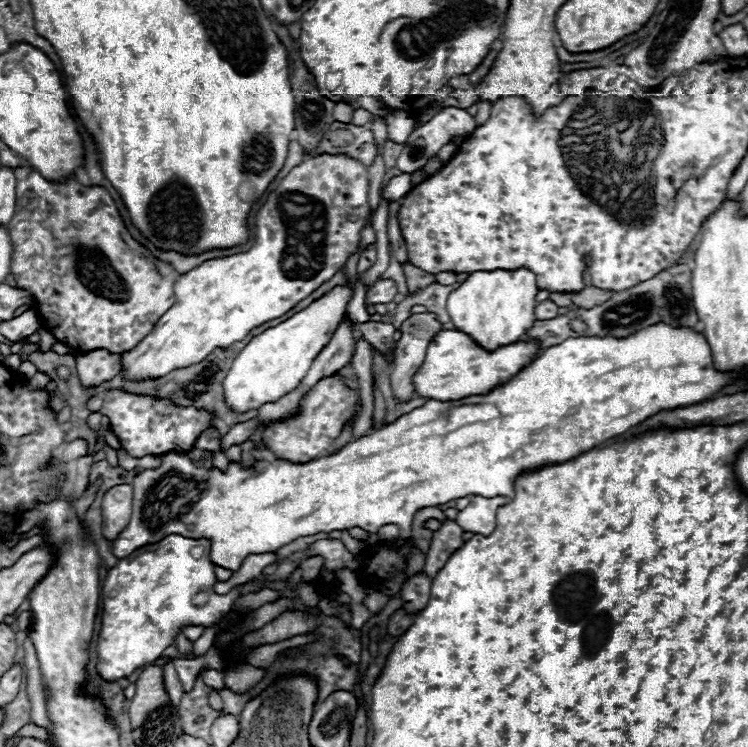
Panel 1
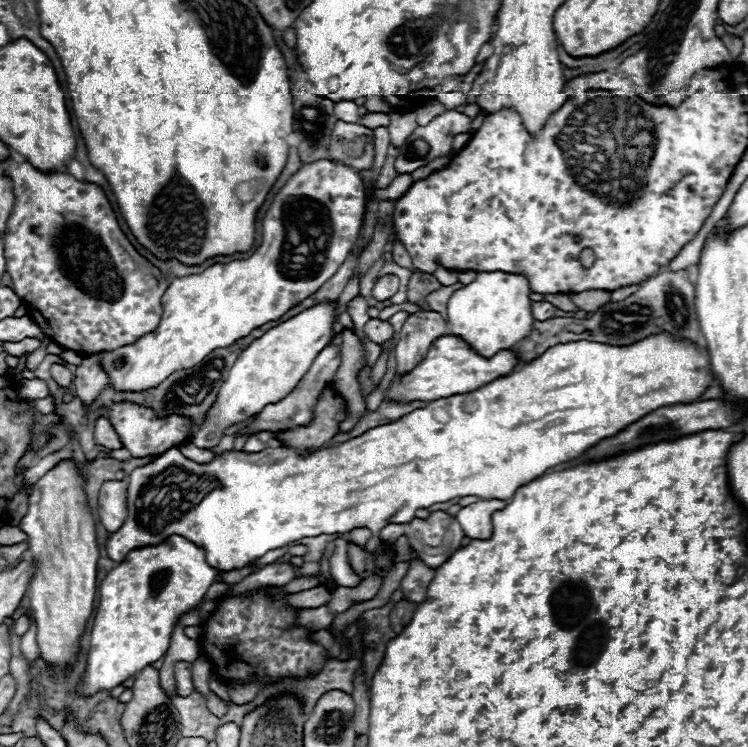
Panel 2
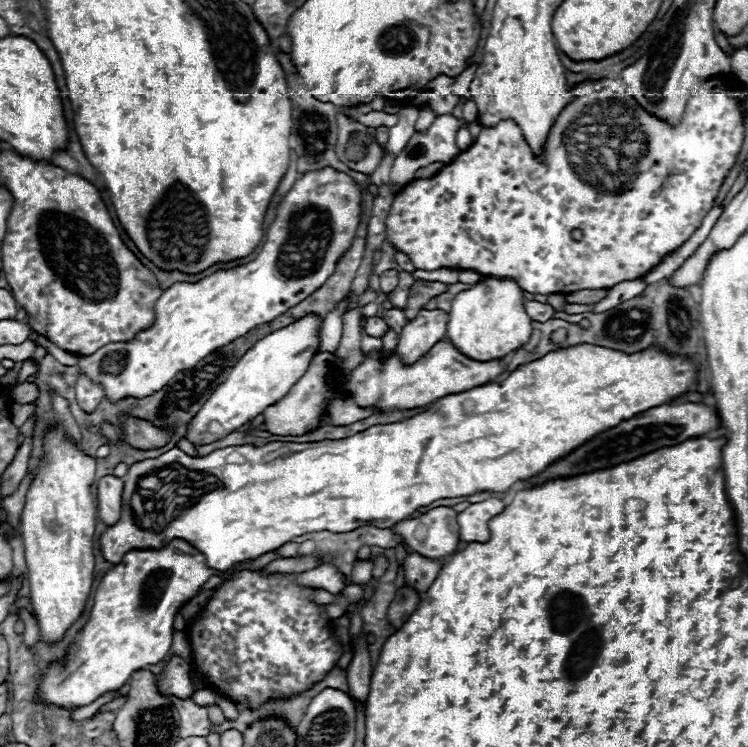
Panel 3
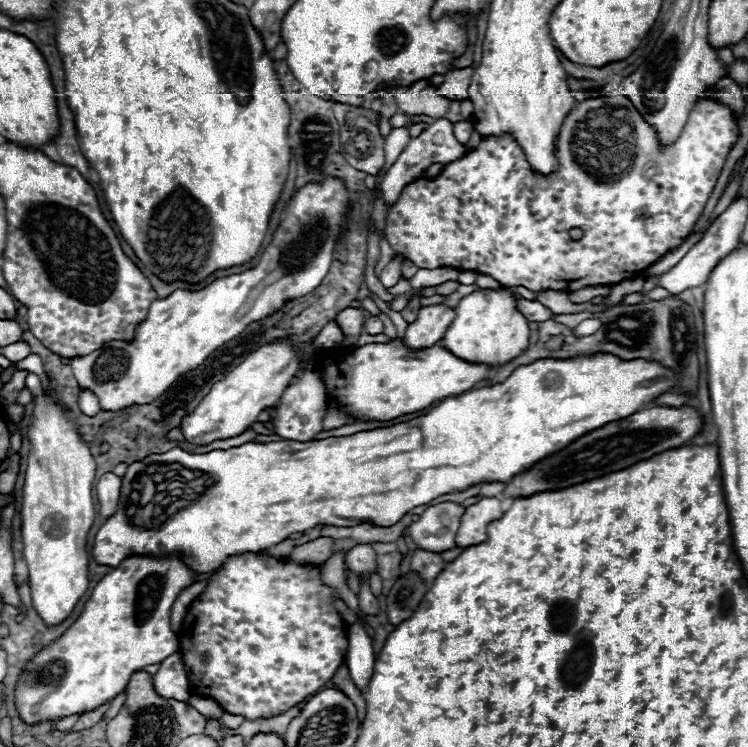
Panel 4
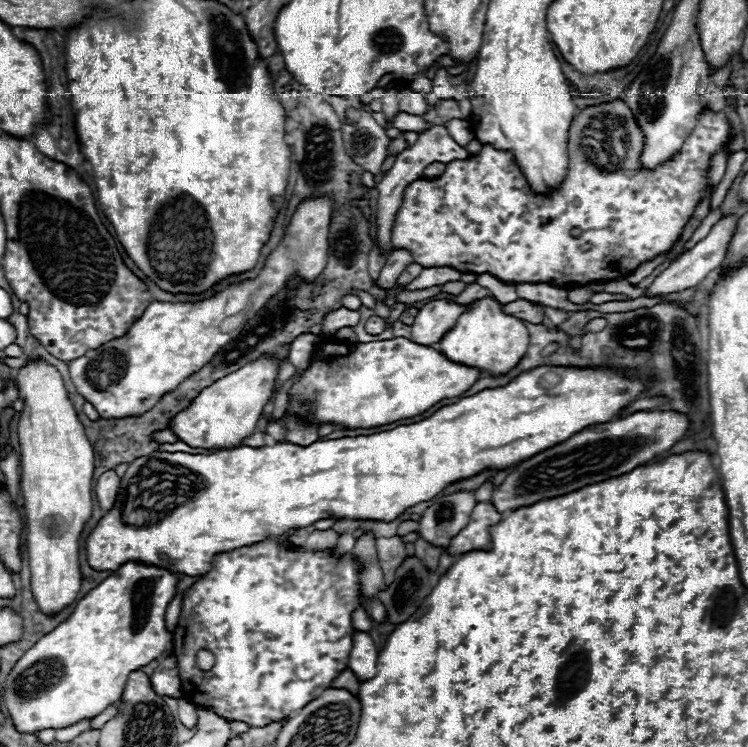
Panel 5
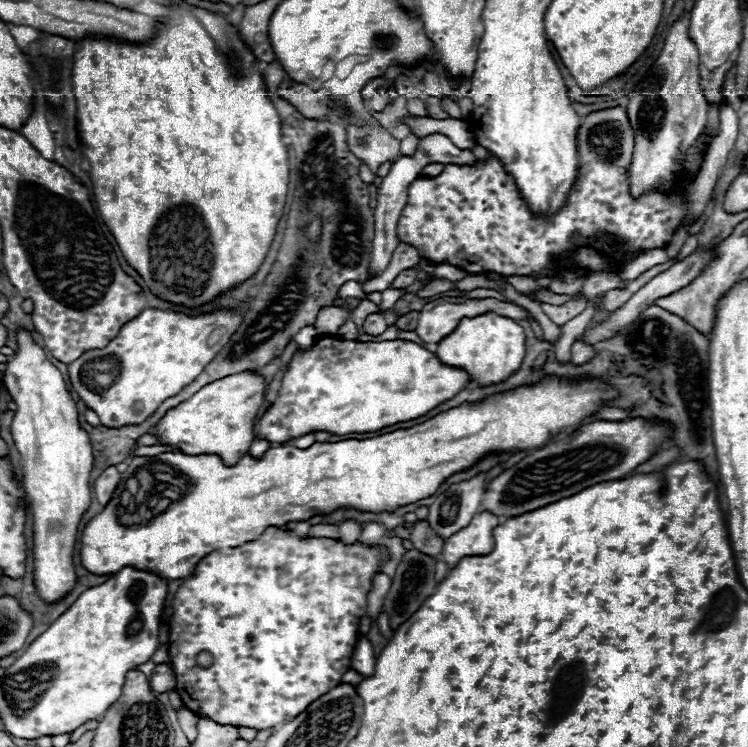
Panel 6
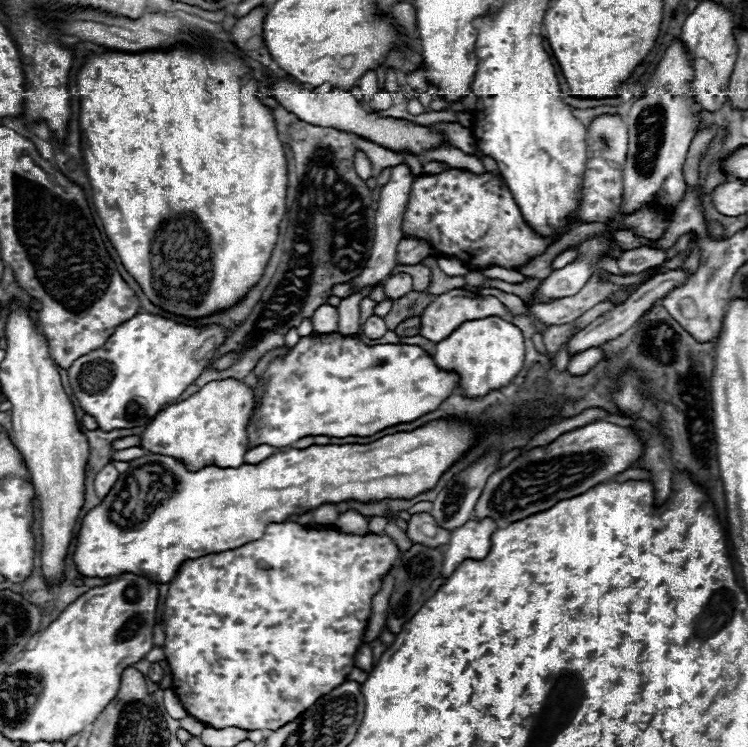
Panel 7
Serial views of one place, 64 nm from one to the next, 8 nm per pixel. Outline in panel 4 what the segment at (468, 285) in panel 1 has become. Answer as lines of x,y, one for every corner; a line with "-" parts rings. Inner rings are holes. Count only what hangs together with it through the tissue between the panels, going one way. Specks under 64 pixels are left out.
504,288
504,290
480,290
462,298
462,302
456,306
456,318
448,326
440,344
460,360
474,364
504,366
518,354
522,354
522,350
526,350
528,338
530,338
528,320
522,314
518,314
516,298
512,298
510,288

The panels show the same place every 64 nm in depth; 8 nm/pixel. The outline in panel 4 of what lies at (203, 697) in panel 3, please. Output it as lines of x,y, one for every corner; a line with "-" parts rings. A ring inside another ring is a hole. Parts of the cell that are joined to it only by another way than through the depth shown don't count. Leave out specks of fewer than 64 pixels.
190,696
190,704
192,704
202,716
206,716
206,718
216,718
216,720
220,720
220,724
222,724
222,710
216,708
218,704
216,704
214,700
210,700
210,698

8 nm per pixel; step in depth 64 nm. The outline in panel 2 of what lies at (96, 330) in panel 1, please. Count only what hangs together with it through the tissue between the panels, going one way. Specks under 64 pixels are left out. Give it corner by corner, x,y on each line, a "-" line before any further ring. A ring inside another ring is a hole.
12,158
2,162
2,170
12,180
16,196
14,214
4,232
6,272
14,282
12,290
26,304
36,326
62,348
78,354
126,346
154,330
162,316
160,298
168,282
134,262
140,258
136,258
136,250
120,230
102,188
92,182
80,182
66,172
42,172
28,162
14,162

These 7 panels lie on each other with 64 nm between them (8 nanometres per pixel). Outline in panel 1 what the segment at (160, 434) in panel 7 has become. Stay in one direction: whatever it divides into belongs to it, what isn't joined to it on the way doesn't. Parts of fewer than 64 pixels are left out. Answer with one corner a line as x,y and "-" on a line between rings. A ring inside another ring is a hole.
336,286
302,312
252,338
252,342
232,362
232,368
224,378
226,406
238,414
244,414
248,410
258,410
262,404
276,402
278,398
294,390
310,370
310,364
320,354
322,346
330,342
334,330
342,322
342,316
346,314
346,304
350,298
352,290
348,286
-
214,426
206,428
206,430
196,438
194,446
196,446
196,448
202,448
202,450
212,450
212,452
216,452
216,450
220,448
220,444
218,444
218,434
212,434
212,430
216,430
216,428
214,428

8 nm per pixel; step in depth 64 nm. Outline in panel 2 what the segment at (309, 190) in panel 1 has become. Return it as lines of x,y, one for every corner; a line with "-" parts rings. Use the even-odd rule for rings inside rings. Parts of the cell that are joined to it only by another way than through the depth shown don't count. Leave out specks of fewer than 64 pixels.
322,160
302,166
286,186
274,196
262,220
262,242
248,260
234,260
230,264
214,264
198,276
176,278
162,296
162,318
154,332
140,336
134,344
102,350
100,364
106,370
110,384
120,392
142,392
162,384
172,372
196,366
204,356
216,348
226,348
234,340
248,336
254,328
278,320
290,308
314,294
338,266
346,260
358,240
364,216
364,186
358,172
344,170
336,162

